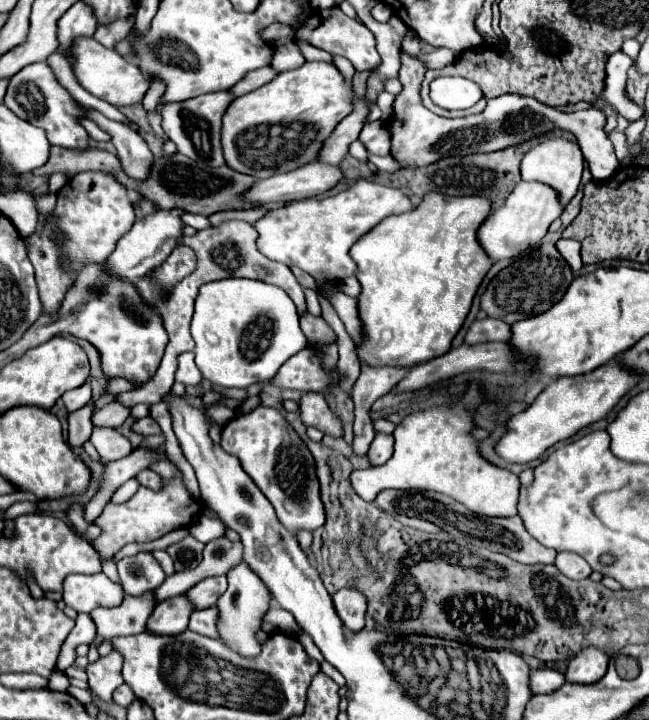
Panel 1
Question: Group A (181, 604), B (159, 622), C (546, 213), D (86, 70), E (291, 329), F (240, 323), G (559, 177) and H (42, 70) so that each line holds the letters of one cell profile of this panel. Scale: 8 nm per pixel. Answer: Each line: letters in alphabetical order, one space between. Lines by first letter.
A B
C
D
E F
G
H

